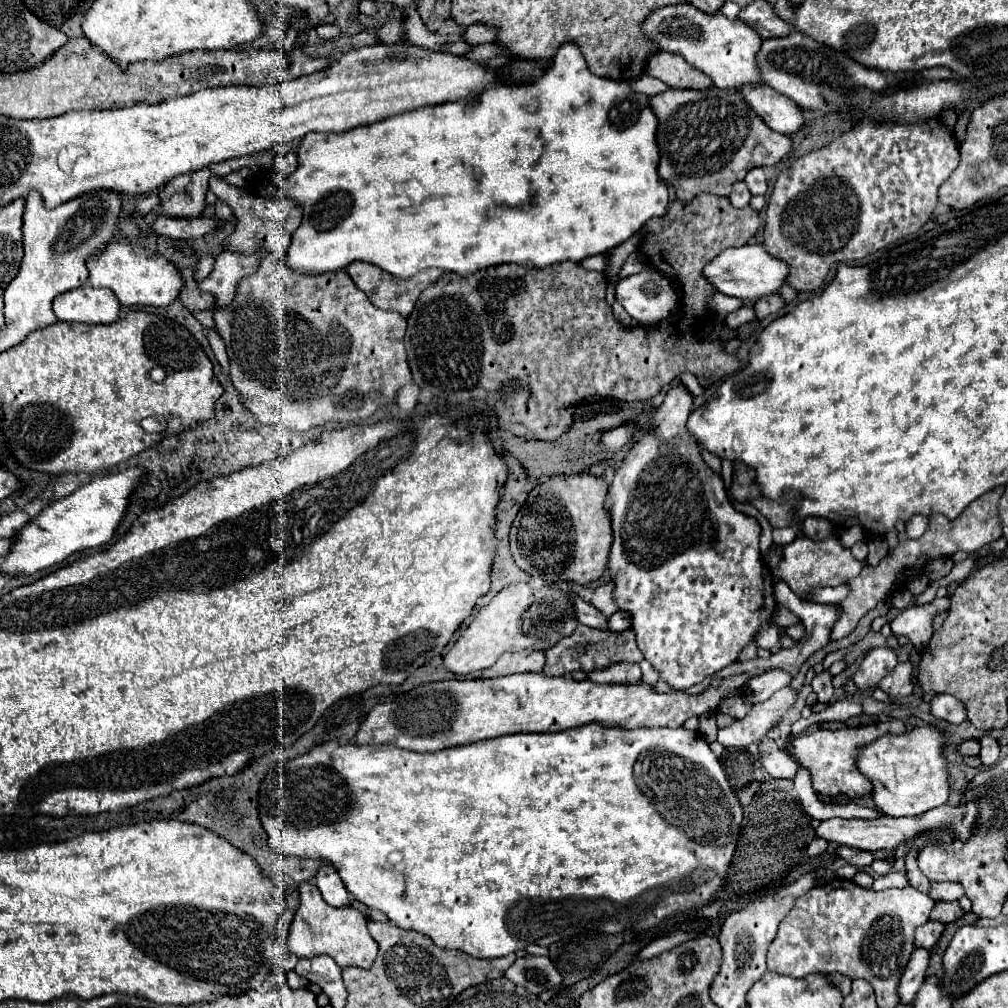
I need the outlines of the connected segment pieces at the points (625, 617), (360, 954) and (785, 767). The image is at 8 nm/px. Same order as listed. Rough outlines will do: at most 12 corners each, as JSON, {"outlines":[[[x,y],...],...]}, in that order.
{"outlines":[[[621,609],[609,617],[613,631],[629,629],[629,613]],[[301,883],[289,931],[297,957],[369,969],[377,941],[353,907]],[[773,739],[759,743],[761,765],[771,777],[795,779],[797,761]]]}

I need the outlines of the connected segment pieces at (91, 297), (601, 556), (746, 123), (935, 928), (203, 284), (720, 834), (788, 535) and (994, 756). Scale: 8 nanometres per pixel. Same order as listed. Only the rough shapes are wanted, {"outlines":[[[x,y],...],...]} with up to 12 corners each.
{"outlines":[[[81,285],[53,301],[59,321],[115,323],[119,299]],[[593,473],[537,485],[511,527],[515,563],[597,581],[613,529]],[[669,89],[659,177],[729,195],[793,145],[735,89]],[[927,921],[915,931],[915,947],[927,951],[939,941],[945,925]],[[219,253],[198,283],[215,293],[213,309],[233,301],[237,283],[257,269],[261,253]],[[701,733],[317,743],[269,847],[479,959],[721,889]],[[795,527],[774,529],[777,545],[787,545],[795,539]],[[989,735],[979,739],[983,765],[999,759],[999,741]]]}

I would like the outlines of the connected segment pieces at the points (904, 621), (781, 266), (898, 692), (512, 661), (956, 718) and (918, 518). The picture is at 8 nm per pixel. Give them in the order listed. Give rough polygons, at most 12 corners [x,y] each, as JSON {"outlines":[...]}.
{"outlines":[[[949,597],[931,605],[909,605],[893,621],[893,635],[925,649],[933,619],[947,611]],[[761,243],[727,249],[703,271],[719,293],[777,293],[789,265]],[[899,663],[879,687],[891,697],[913,693],[913,665]],[[545,651],[505,653],[479,677],[543,671]],[[937,695],[931,713],[949,723],[967,719],[965,705],[953,695]],[[915,515],[905,523],[907,535],[917,539],[927,529],[927,517]]]}

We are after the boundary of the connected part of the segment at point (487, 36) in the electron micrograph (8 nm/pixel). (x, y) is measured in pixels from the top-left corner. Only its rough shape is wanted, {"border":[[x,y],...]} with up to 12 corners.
{"border":[[471,25],[463,39],[475,47],[495,41],[497,29],[489,25]]}

